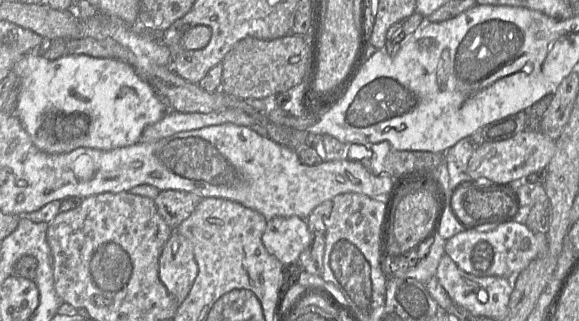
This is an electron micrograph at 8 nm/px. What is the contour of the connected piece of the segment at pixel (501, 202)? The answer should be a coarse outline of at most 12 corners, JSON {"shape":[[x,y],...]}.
{"shape":[[479,179],[447,195],[466,228],[526,216],[515,189]]}

